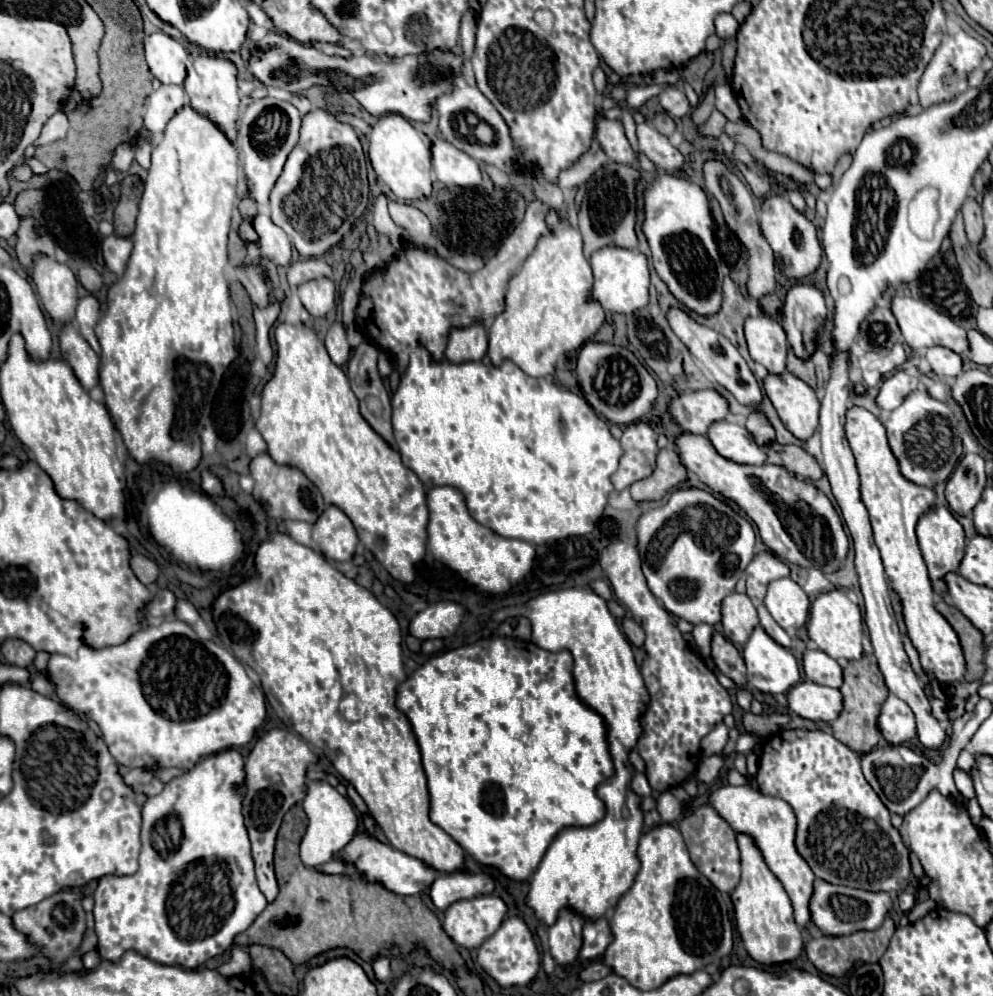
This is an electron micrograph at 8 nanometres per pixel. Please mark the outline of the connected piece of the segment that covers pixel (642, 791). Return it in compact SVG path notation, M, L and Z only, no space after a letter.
M635 772L635 774L636 775L633 776L633 780L631 780L631 788L633 788L633 792L641 797L650 796L652 789L646 776L643 773Z

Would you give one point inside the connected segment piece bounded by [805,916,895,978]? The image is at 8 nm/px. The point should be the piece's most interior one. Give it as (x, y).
(836, 956)

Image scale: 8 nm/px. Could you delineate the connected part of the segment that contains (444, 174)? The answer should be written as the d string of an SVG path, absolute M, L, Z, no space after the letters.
M435 136L431 146L433 170L443 184L455 186L477 186L481 184L481 170L477 160L451 146L447 140Z

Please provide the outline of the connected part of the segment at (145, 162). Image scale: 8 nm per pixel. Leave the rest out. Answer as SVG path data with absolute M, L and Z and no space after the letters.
M139 142L139 148L135 152L135 162L141 166L141 168L149 168L151 164L151 144L147 142Z

